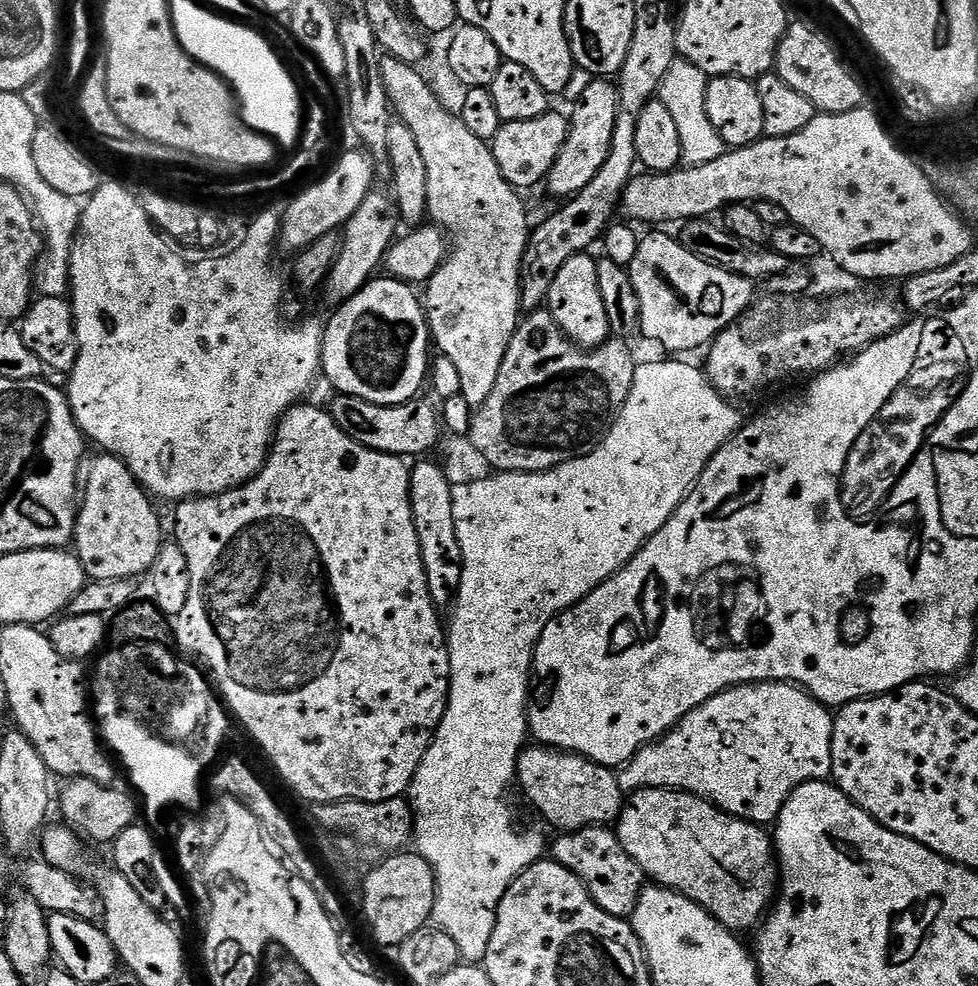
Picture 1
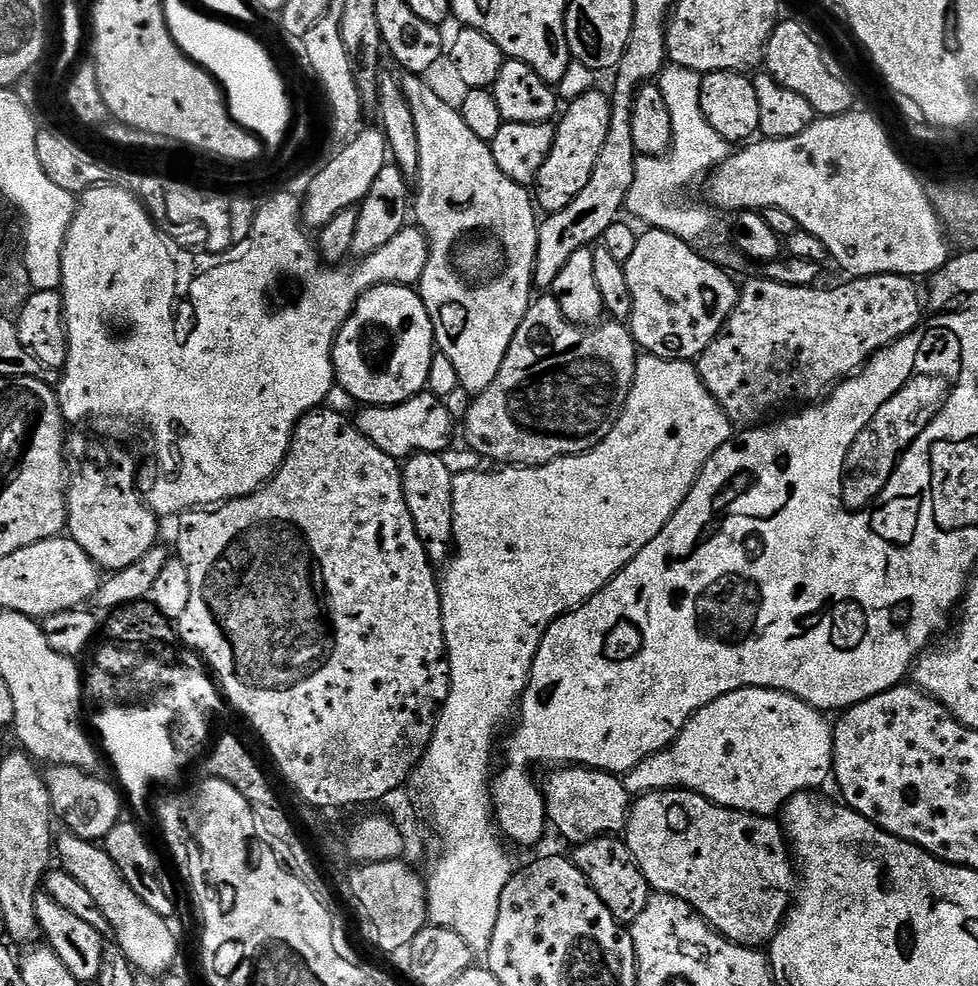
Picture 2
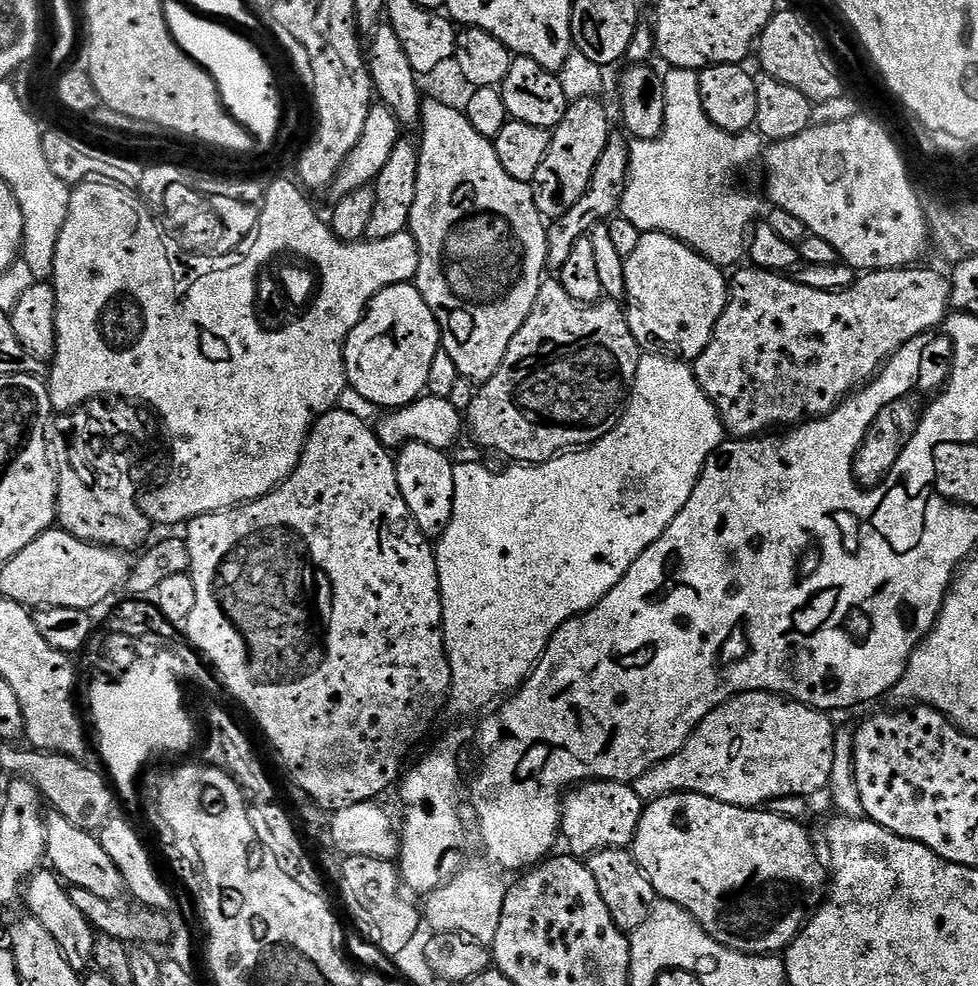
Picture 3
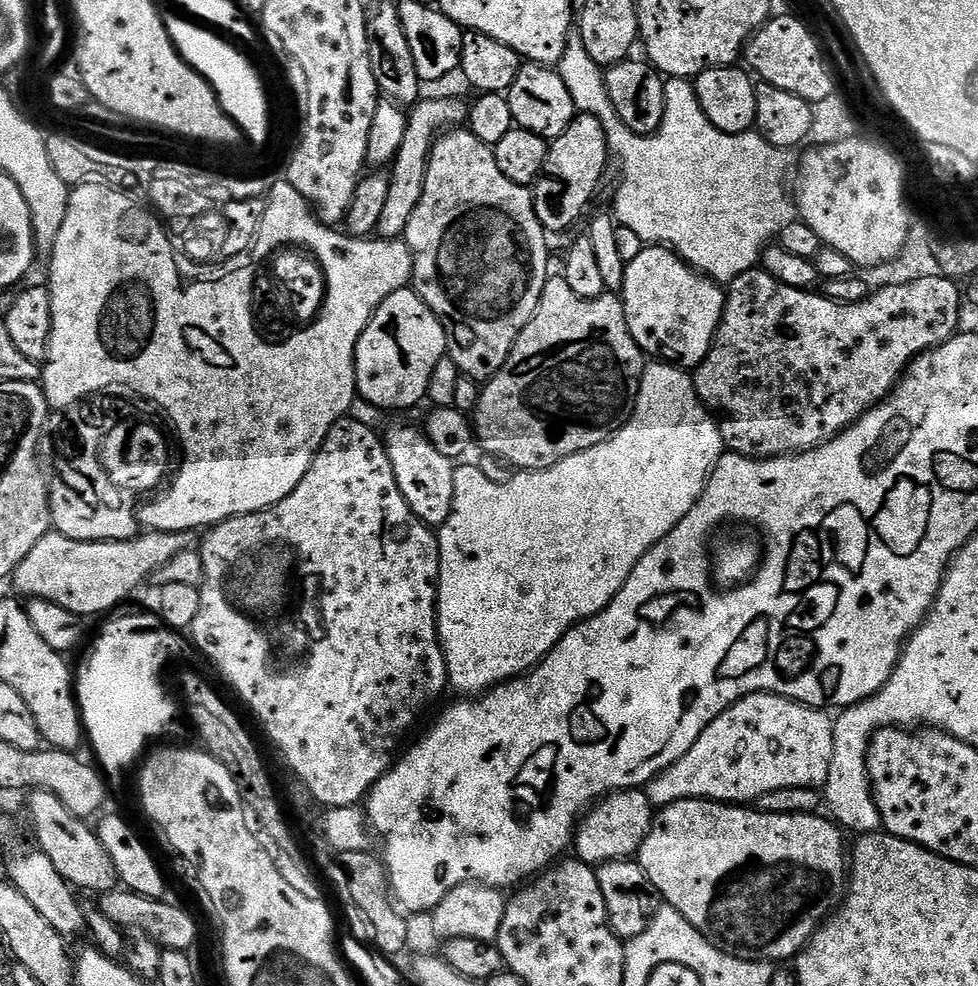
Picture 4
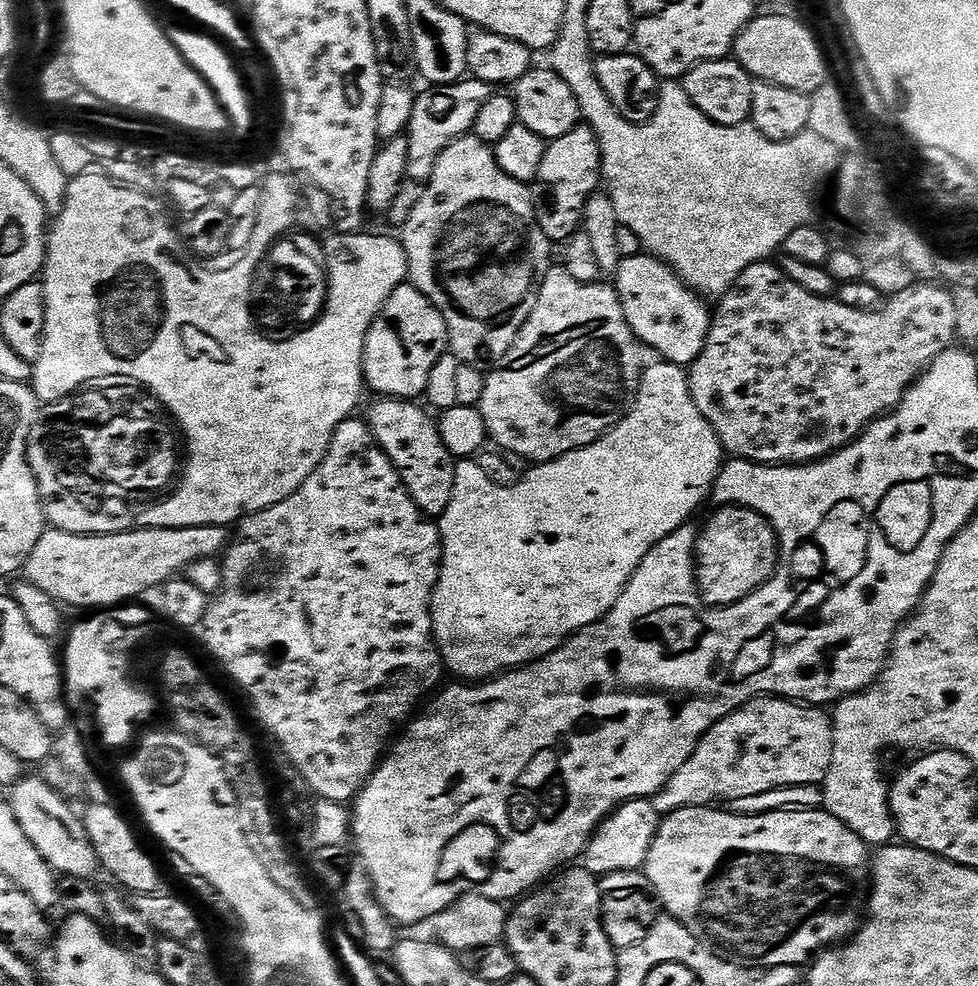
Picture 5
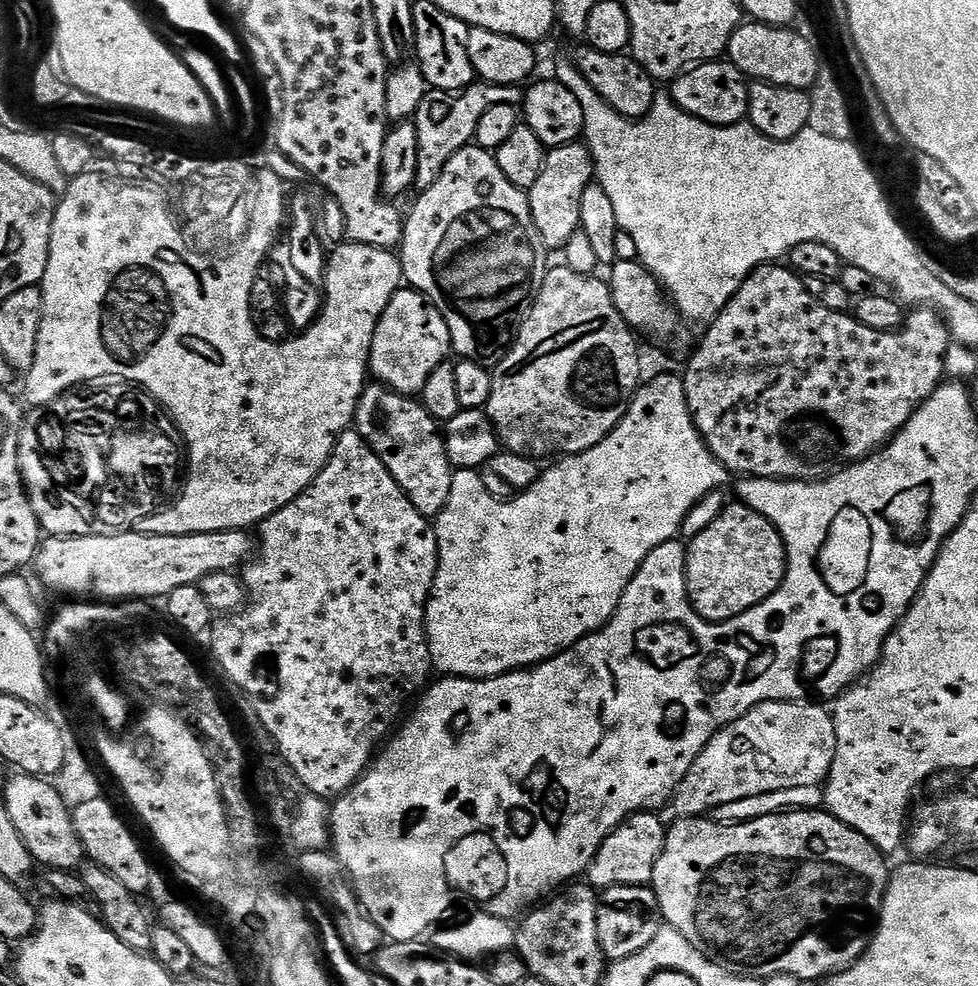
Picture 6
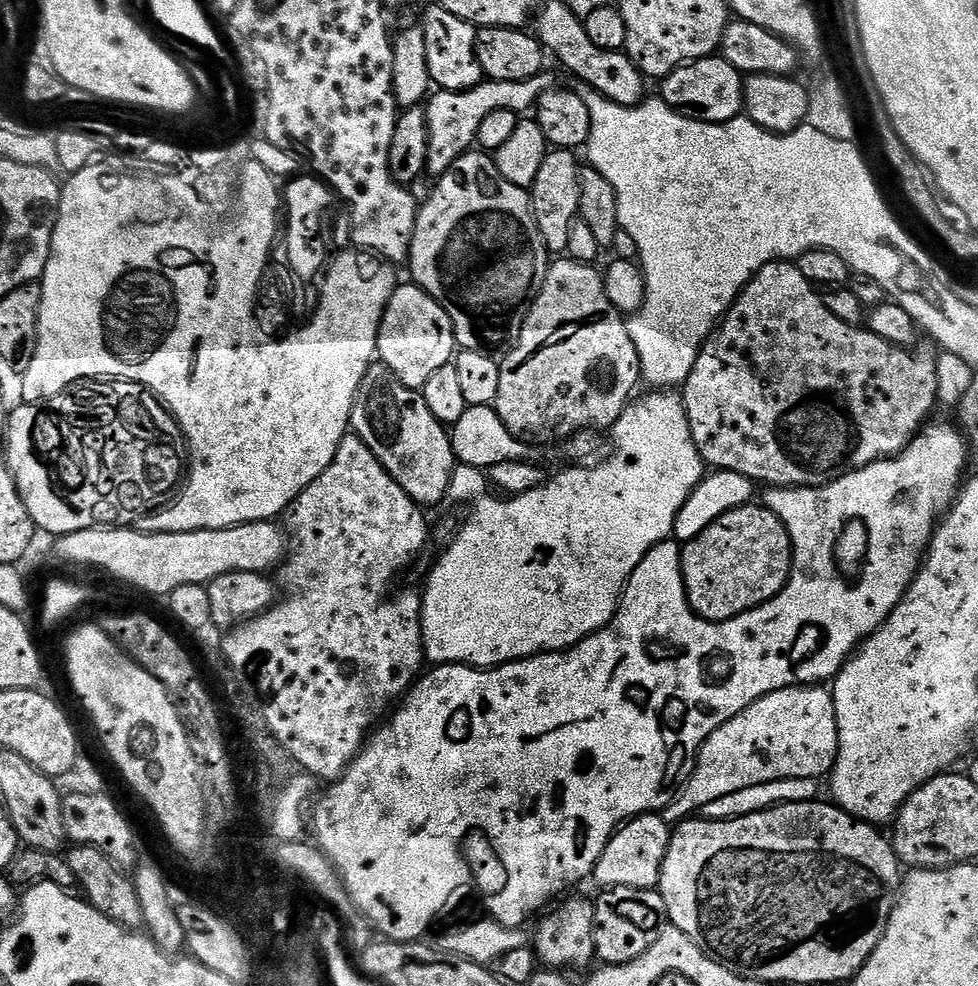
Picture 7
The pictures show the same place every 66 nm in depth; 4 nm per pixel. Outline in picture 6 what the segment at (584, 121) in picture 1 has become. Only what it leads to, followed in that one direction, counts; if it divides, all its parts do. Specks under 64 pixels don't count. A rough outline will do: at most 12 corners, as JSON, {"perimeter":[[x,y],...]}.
{"perimeter":[[587,143],[547,149],[527,189],[549,250],[580,231],[593,180]]}

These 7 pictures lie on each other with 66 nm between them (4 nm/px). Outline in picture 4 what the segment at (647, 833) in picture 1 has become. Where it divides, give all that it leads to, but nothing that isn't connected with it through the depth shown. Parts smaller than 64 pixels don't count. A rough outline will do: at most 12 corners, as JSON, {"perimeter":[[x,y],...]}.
{"perimeter":[[679,800],[638,863],[739,960],[800,955],[839,909],[820,814]]}

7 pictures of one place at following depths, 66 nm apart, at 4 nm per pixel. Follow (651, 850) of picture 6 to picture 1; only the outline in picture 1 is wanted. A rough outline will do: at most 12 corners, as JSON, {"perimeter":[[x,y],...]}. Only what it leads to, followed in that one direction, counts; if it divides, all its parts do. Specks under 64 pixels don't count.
{"perimeter":[[528,748],[516,776],[561,833],[619,821],[615,771]]}

